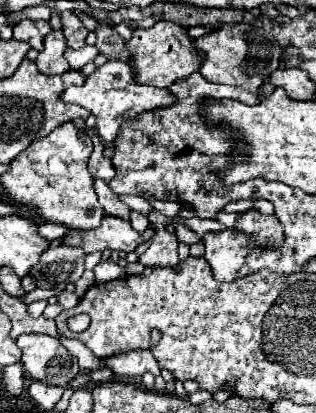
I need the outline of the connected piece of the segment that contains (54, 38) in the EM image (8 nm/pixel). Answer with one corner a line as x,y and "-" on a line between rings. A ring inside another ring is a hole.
52,30
46,40
44,40
44,50
40,52
38,60
36,60
36,66
48,74
48,76
54,76
54,74
64,74
70,70
66,58
64,58
64,50
66,50
66,38
64,38
64,32
62,30

